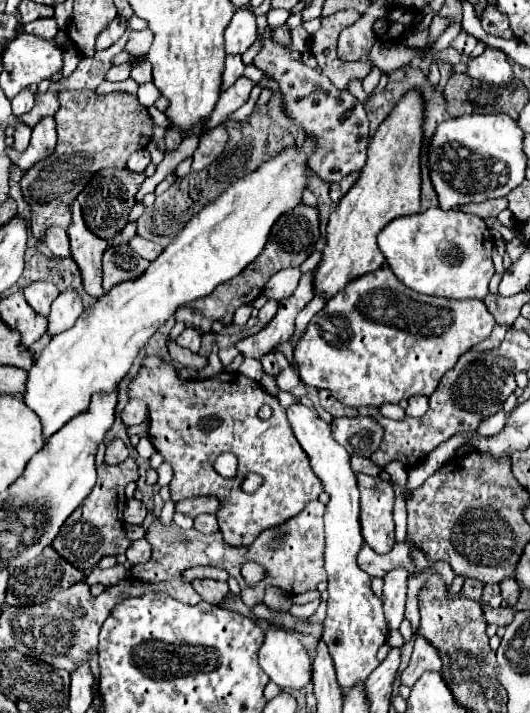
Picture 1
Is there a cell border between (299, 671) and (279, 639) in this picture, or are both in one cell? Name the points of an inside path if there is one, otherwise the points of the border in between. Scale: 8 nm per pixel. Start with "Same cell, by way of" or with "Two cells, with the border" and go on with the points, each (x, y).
Same cell, by way of (286, 657)

